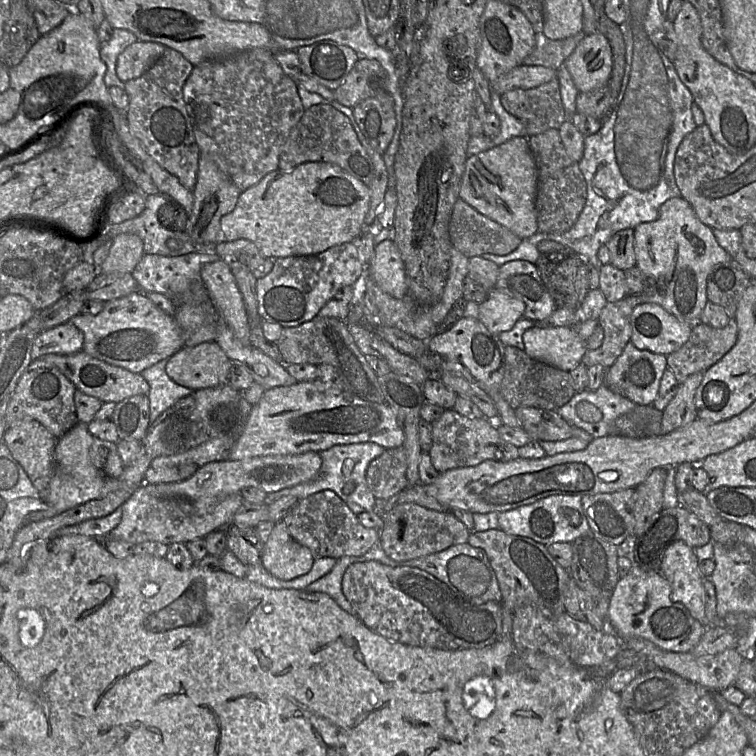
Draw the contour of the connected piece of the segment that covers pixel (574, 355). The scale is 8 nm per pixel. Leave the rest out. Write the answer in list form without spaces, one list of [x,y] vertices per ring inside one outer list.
[[[569,326],[538,328],[533,327],[523,334],[526,354],[534,360],[571,372],[577,367],[588,350],[587,341]]]

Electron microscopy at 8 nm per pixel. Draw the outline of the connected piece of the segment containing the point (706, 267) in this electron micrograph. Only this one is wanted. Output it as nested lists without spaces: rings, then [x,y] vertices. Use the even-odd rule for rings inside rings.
[[[682,196],[665,201],[658,217],[638,224],[634,228],[636,265],[645,276],[645,288],[639,294],[642,303],[655,303],[662,306],[678,319],[695,325],[701,323],[701,314],[708,301],[707,277],[711,269],[718,263],[731,262],[732,256],[717,242],[713,229],[703,223],[691,204]]]

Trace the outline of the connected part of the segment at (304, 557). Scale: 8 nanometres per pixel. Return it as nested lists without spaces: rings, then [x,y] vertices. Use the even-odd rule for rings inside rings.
[[[280,521],[262,547],[261,563],[272,576],[288,581],[307,574],[314,558],[307,547],[291,537],[284,522]]]

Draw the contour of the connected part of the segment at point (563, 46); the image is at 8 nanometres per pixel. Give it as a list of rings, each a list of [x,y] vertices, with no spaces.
[[[580,32],[569,38],[551,40],[543,33],[536,34],[536,46],[521,65],[544,66],[557,71],[585,36],[583,32]]]

